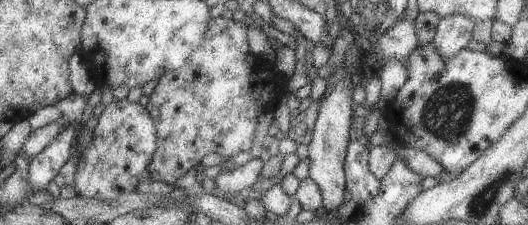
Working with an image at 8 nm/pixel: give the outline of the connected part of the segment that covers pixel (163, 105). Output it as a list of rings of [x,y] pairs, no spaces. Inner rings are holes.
[[[214,17],[209,20],[208,32],[205,41],[193,50],[184,66],[158,77],[154,91],[148,96],[145,109],[157,123],[156,150],[152,161],[146,165],[148,180],[160,184],[174,184],[179,176],[182,176],[189,168],[199,164],[206,154],[220,154],[231,157],[238,152],[248,151],[252,144],[253,132],[256,126],[258,110],[272,109],[275,102],[284,94],[287,94],[286,83],[288,78],[270,70],[266,74],[256,74],[255,67],[263,63],[253,58],[250,66],[248,54],[248,40],[246,39],[245,22],[239,23],[232,19]]]

